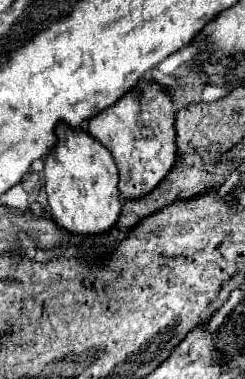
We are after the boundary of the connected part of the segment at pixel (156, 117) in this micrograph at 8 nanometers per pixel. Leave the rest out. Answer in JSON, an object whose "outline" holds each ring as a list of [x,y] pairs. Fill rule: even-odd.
{"outline":[[[154,81],[138,83],[115,105],[111,105],[111,109],[97,113],[89,121],[87,129],[91,137],[111,151],[121,173],[119,193],[125,201],[141,199],[143,195],[151,193],[175,165],[175,109],[171,97]]]}

